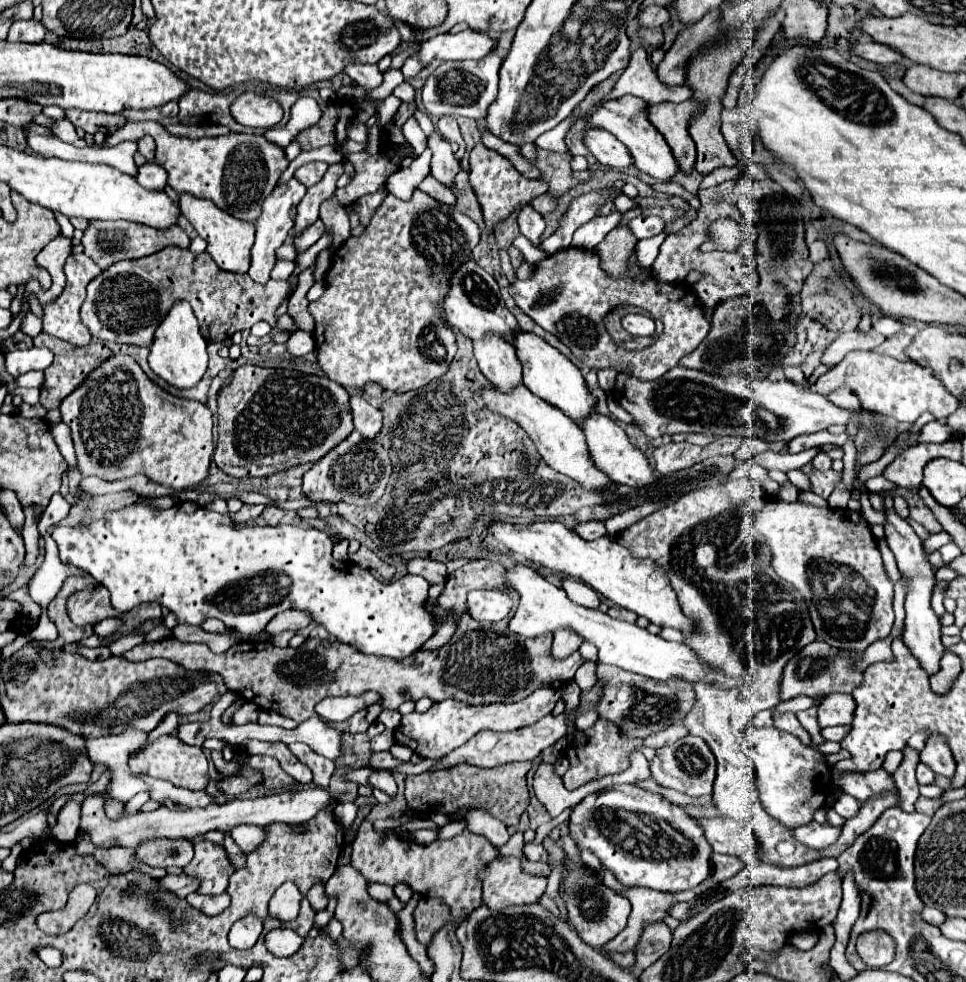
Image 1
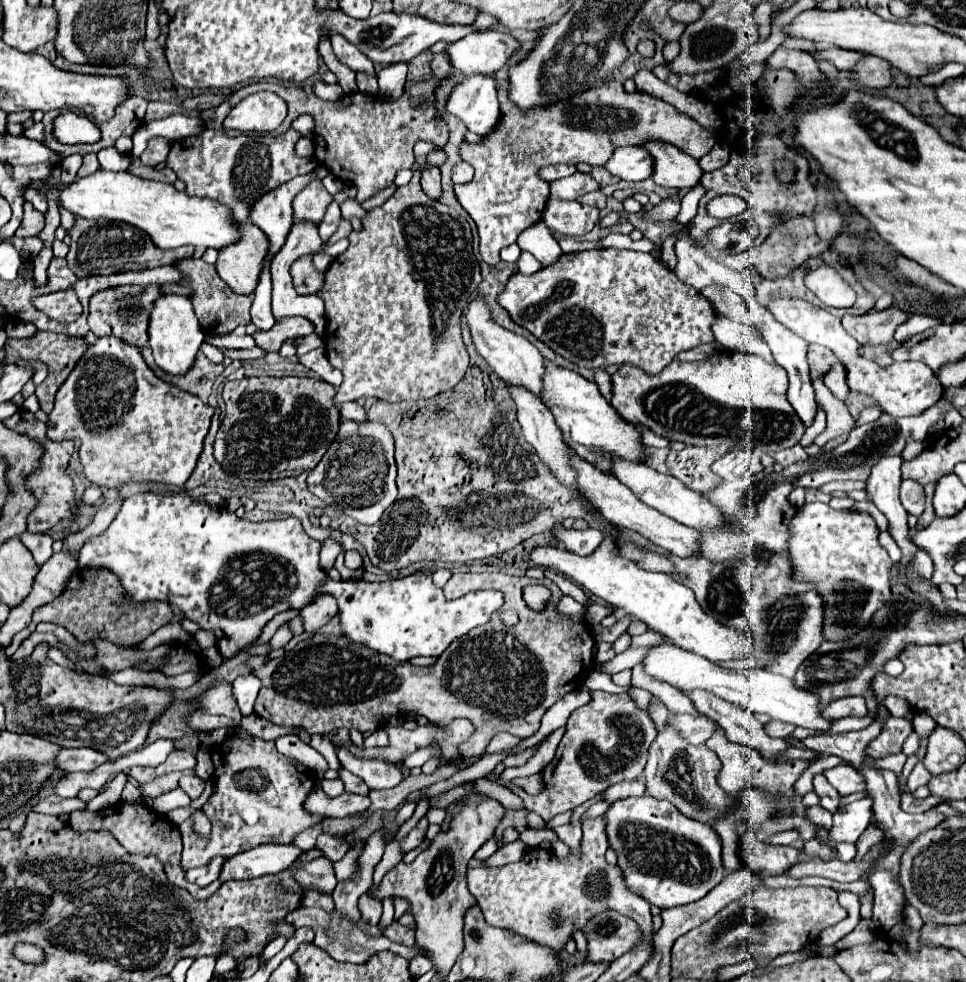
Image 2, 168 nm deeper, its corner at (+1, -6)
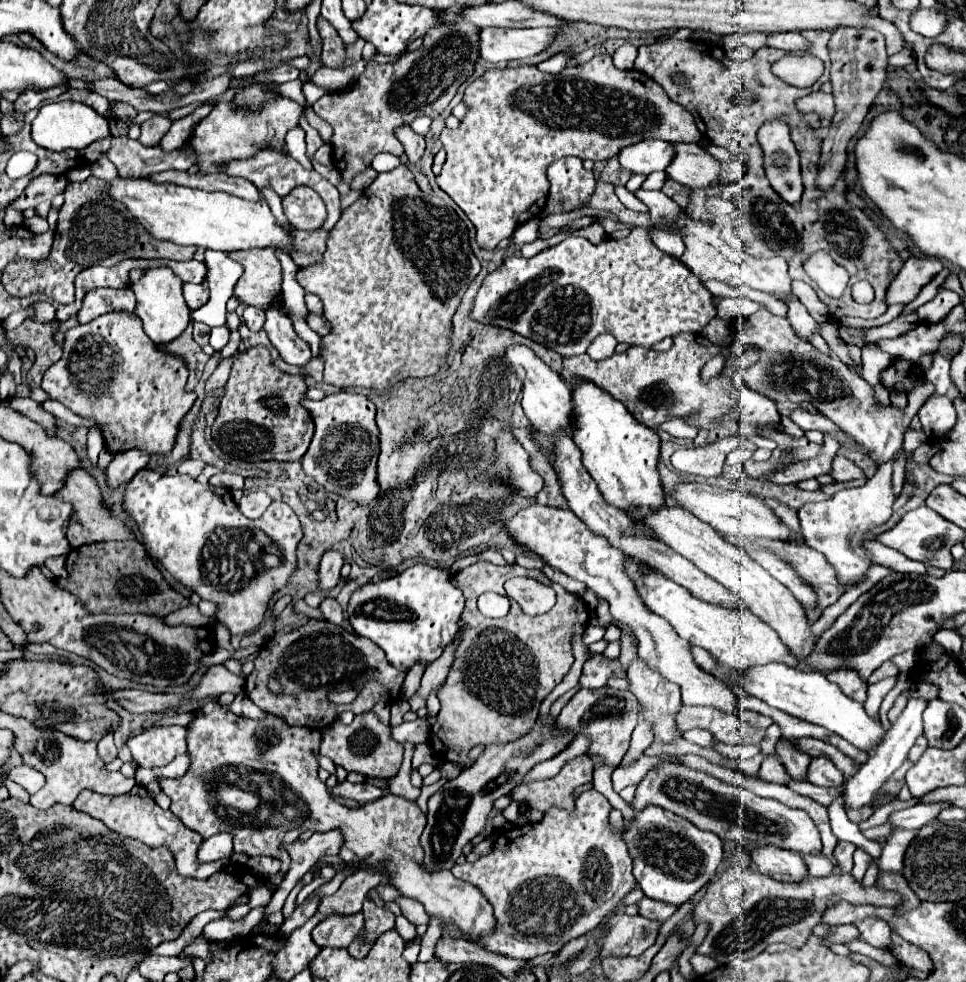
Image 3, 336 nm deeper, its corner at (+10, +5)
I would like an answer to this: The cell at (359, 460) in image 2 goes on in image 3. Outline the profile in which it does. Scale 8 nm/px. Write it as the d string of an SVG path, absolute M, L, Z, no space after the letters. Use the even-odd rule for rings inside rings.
M333 392L323 400L301 400L309 410L315 434L309 450L301 458L305 474L315 478L329 492L347 496L359 504L367 504L377 496L377 456L379 456L379 428L375 424L375 404L353 392Z

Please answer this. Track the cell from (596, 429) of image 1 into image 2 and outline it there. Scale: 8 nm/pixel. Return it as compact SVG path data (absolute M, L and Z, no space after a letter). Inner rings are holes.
M614 457L612 459L612 473L648 507L676 519L678 523L684 523L688 527L696 527L696 529L704 529L704 527L718 527L724 519L718 511L716 505L712 505L710 501L704 499L702 493L696 493L692 489L688 489L686 485L682 485L678 479L674 479L672 475L664 475L654 471L652 467L648 467L646 463L640 461L630 461L630 459L620 459Z

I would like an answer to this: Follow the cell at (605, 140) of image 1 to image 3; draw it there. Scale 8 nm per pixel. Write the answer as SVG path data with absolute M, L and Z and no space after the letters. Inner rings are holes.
M643 140L631 144L629 148L623 148L617 158L629 172L651 174L655 170L665 170L673 162L675 148L663 140Z

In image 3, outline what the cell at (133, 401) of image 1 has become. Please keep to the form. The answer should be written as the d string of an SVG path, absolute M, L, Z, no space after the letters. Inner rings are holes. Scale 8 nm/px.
M109 312L83 326L75 326L65 332L63 356L43 376L41 388L53 398L65 404L79 416L95 418L105 436L105 446L111 452L125 452L131 448L167 454L175 444L175 434L181 418L195 402L193 392L185 392L187 364L181 356L161 352L141 330L141 320L131 312Z

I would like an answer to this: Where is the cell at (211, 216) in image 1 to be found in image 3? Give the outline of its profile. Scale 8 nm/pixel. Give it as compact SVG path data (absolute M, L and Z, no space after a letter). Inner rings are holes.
M271 248L265 250L249 250L249 252L229 252L233 260L237 260L245 272L241 282L237 282L235 294L247 306L257 306L261 310L273 308L281 300L281 308L289 314L287 306L281 298L281 262Z

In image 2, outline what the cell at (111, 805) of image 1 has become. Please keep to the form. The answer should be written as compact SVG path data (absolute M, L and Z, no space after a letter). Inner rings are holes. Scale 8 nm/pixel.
M118 801L116 805L90 813L90 811L76 811L70 815L72 825L76 827L78 833L86 833L86 831L110 831L118 843L128 851L128 853L142 853L142 855L154 855L158 861L162 861L164 871L168 880L178 888L186 889L194 899L198 901L206 901L220 885L214 881L204 889L194 887L185 878L185 873L180 869L180 851L182 851L182 841L180 841L180 831L176 825L166 821L166 815L160 815L156 811L150 811L150 807L146 805L128 805L124 801Z

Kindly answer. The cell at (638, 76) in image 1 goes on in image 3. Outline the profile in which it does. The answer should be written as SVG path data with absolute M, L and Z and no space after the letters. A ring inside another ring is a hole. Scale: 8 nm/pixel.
M623 44L623 46L613 54L613 64L615 64L619 70L631 70L631 68L633 68L633 62L635 62L635 56L637 56L637 48L631 46L631 44Z

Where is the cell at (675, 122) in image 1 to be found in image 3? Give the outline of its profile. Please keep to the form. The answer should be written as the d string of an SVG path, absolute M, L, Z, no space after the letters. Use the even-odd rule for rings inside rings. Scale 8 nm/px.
M595 56L585 64L567 66L559 74L541 72L537 66L493 68L467 86L463 102L467 114L461 118L459 128L445 128L439 136L447 160L437 176L437 184L469 216L477 228L477 244L487 250L497 248L497 244L503 238L509 238L517 226L537 218L545 210L550 189L547 166L555 160L565 156L577 156L581 160L589 158L593 162L609 160L625 146L637 144L649 136L671 144L701 140L695 118L685 112L685 108L673 104L651 76L637 70L619 70L613 66L611 56ZM649 120L661 120L661 124L653 124L651 134Z

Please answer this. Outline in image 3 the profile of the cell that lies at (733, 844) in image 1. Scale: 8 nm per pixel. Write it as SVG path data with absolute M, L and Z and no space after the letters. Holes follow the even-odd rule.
M761 846L751 854L757 870L765 876L771 876L773 880L797 884L809 876L807 864L803 856L797 856L797 852L785 852L783 848L773 846Z

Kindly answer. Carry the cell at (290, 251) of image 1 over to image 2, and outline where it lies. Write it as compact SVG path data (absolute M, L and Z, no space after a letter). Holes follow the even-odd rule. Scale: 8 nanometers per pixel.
M342 219L338 230L330 237L330 239L325 242L324 246L330 246L334 243L336 243L338 240L342 239L342 238L346 238L352 231L352 226L350 221L346 220L346 219Z

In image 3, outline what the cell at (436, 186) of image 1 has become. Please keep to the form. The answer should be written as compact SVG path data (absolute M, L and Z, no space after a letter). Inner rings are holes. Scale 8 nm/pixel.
M399 126L399 128L395 130L395 136L397 136L397 140L405 146L405 154L407 154L407 158L409 158L409 162L411 162L411 164L419 162L421 156L423 156L423 150L425 150L425 138L419 136L419 134L415 134L415 132L411 130L411 126Z

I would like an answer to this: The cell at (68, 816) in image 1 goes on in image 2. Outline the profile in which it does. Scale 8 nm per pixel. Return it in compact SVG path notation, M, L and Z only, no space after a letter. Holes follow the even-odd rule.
M122 771L122 773L118 773L110 781L110 785L106 787L106 791L102 791L100 795L96 795L92 801L86 803L86 811L100 811L100 809L106 809L106 807L114 805L120 799L120 793L122 793L124 785L126 785L126 773Z

